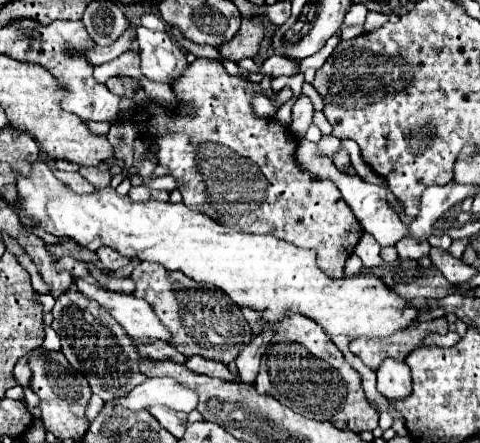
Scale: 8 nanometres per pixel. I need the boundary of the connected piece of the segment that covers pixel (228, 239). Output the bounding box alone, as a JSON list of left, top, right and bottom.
[18,161,420,383]

